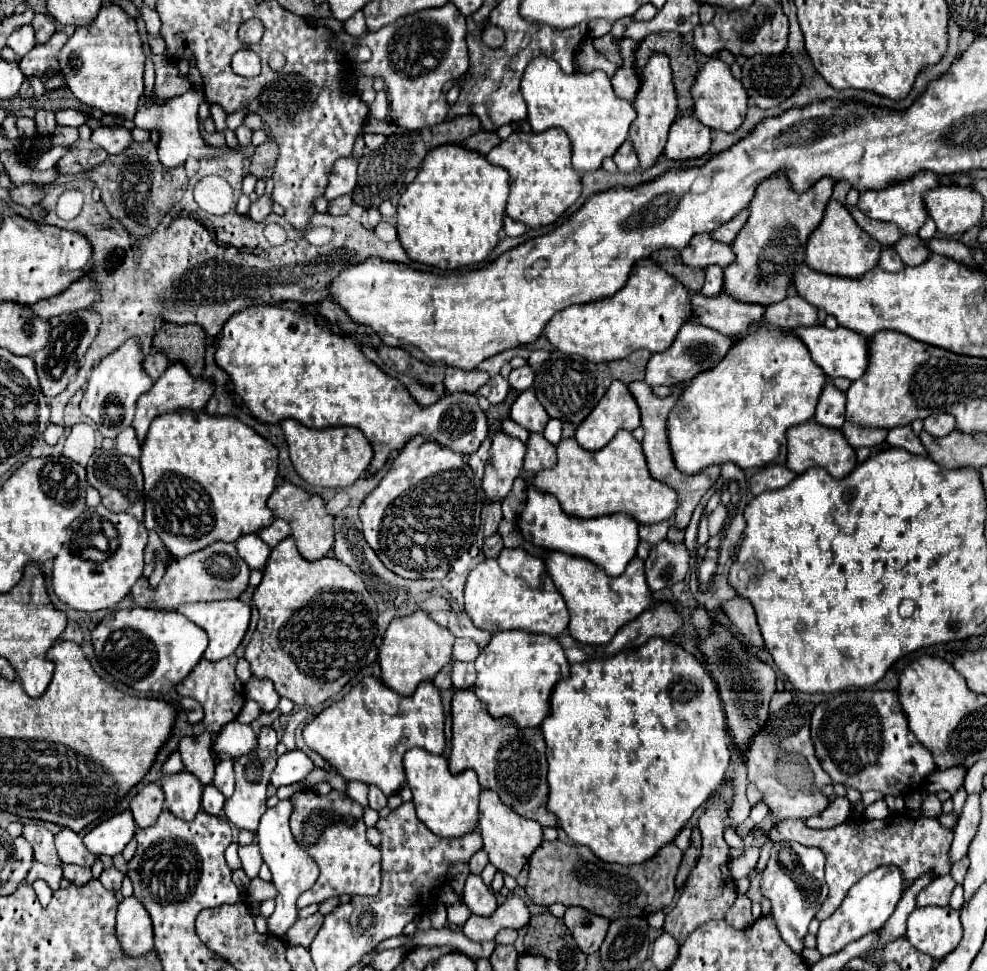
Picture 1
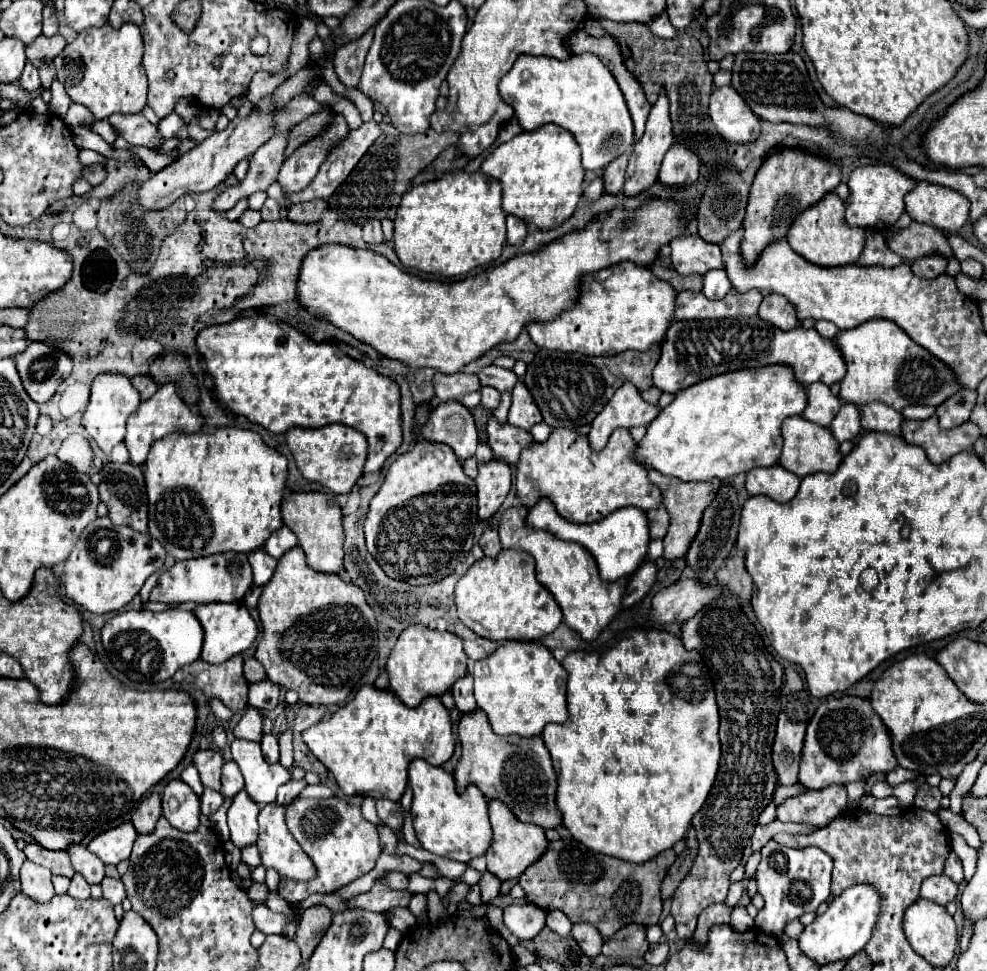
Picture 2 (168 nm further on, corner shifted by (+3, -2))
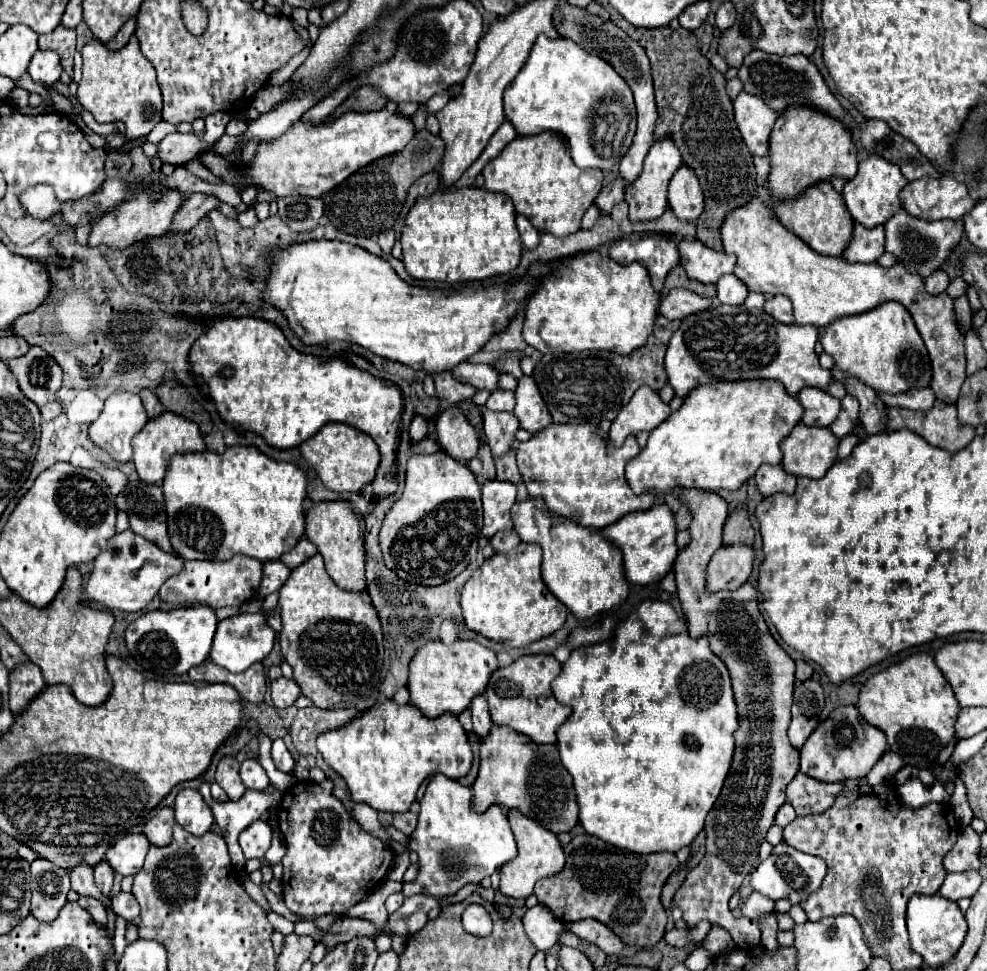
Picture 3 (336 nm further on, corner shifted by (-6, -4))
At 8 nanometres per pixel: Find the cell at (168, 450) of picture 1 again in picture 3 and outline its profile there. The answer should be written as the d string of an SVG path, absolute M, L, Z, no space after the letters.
M230 446L224 454L176 454L170 460L162 490L168 512L168 534L174 550L184 560L230 560L242 552L268 562L278 560L304 536L302 502L306 500L306 474L296 464L276 462L264 456L256 446Z

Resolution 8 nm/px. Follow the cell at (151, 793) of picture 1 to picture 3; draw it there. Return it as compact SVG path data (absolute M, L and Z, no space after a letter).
M158 808L156 816L144 826L144 834L154 846L168 846L172 842L172 826L176 824L174 820L174 810L172 808Z

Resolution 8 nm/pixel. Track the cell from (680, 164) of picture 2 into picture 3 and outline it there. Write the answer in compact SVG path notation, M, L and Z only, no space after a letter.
M684 164L672 178L668 188L668 204L676 218L694 222L702 214L702 188L696 174Z

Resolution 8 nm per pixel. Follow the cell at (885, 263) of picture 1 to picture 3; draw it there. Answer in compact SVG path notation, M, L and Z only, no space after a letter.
M854 222L852 236L848 246L844 248L842 258L846 262L862 262L872 264L876 262L884 252L884 228L864 228L862 224Z

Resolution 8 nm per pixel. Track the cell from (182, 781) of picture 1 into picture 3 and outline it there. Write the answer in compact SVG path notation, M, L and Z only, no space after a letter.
M184 788L178 792L174 802L174 812L176 812L176 822L194 836L206 834L214 824L214 814L210 806L204 802L200 792L192 788Z

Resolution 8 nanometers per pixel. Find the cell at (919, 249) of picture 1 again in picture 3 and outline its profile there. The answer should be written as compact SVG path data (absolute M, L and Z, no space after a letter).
M938 270L938 272L934 272L932 276L926 278L926 292L928 294L940 294L948 288L948 284L950 284L948 274L944 270Z

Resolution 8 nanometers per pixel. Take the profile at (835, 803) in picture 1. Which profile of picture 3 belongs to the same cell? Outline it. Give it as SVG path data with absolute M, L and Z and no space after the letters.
M798 772L798 776L788 786L788 802L794 806L798 816L822 814L832 806L836 796L842 792L844 784L824 784L820 780L812 780Z

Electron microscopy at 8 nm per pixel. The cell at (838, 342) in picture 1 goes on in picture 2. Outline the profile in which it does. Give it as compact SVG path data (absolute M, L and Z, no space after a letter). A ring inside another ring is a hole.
M759 316L753 318L725 318L725 320L685 320L673 322L667 330L665 342L661 346L661 358L653 370L653 386L661 392L677 394L711 376L739 370L757 368L767 364L787 364L795 368L795 376L803 386L813 382L825 382L827 386L841 382L847 372L845 358L835 344L835 340L823 338L815 328L797 326L783 332ZM733 344L733 362L731 362Z

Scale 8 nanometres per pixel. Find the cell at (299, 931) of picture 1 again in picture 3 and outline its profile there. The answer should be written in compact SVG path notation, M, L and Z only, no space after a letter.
M344 918L344 920L336 920L334 926L328 930L328 934L322 934L322 942L330 948L334 948L340 942L348 942L356 936L368 936L368 938L376 938L378 930L372 922L368 920L360 920L360 918Z

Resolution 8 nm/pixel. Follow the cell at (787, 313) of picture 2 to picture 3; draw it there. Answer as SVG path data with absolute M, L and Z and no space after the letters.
M772 296L766 300L764 310L774 316L778 322L782 324L792 324L794 322L794 314L792 314L792 304L786 296Z

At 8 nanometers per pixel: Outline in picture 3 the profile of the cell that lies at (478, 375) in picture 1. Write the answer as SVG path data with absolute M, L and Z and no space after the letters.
M450 372L434 374L434 386L436 386L436 396L438 396L438 400L446 400L446 402L450 402L450 404L468 400L468 398L472 398L472 396L476 394L476 388L454 380Z

